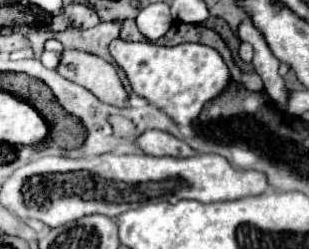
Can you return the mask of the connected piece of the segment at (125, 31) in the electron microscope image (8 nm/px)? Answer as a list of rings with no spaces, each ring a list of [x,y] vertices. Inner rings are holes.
[[[130,19],[130,21],[122,21],[120,37],[122,37],[124,41],[144,41],[144,39],[146,39],[146,37],[138,31],[138,25],[136,25],[134,19]]]

